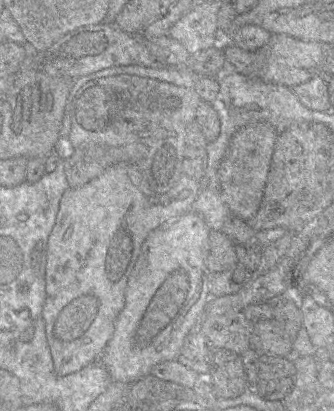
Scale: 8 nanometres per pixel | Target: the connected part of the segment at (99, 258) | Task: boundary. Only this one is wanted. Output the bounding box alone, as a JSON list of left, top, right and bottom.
[42,162,201,376]

